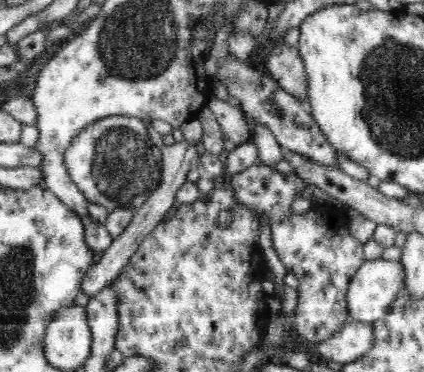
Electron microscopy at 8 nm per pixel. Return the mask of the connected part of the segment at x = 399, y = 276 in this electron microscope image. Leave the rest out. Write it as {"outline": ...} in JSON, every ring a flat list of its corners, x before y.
{"outline":[[380,258,364,262,348,284,348,292,346,292,348,314,358,323,382,320,392,310,392,302,398,298,398,292,402,290,405,278,405,270,401,261]]}

